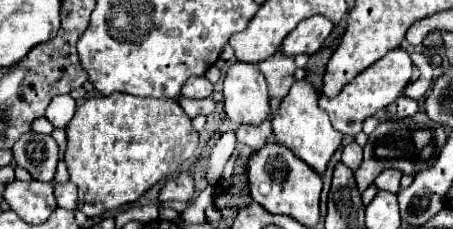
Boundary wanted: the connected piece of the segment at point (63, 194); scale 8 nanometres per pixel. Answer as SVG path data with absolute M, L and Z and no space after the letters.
M71 181L57 183L55 185L55 197L57 197L59 207L65 207L69 211L77 209L77 187Z

